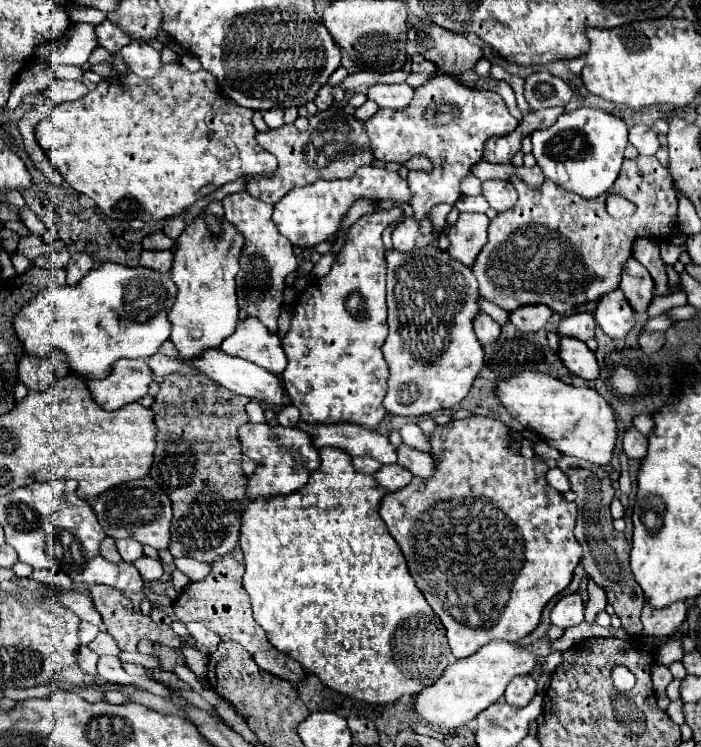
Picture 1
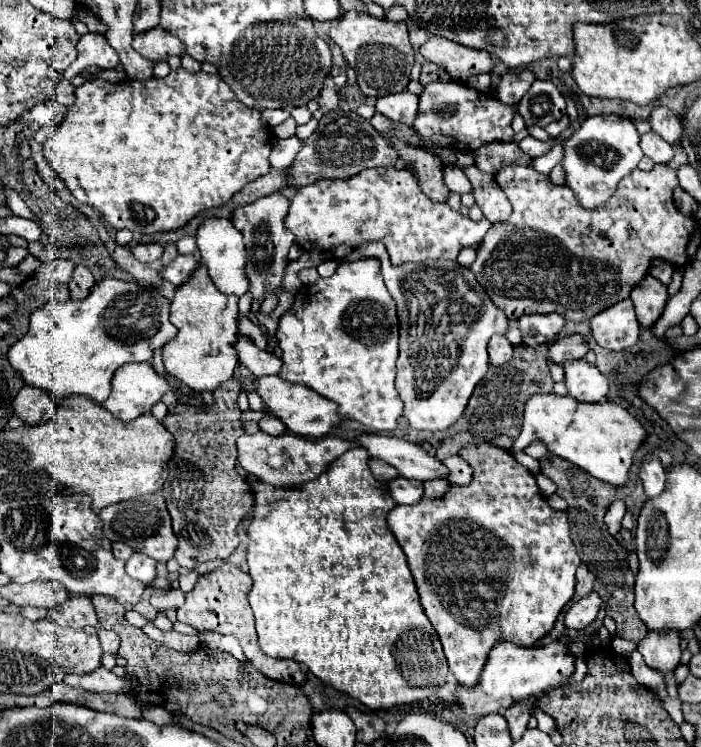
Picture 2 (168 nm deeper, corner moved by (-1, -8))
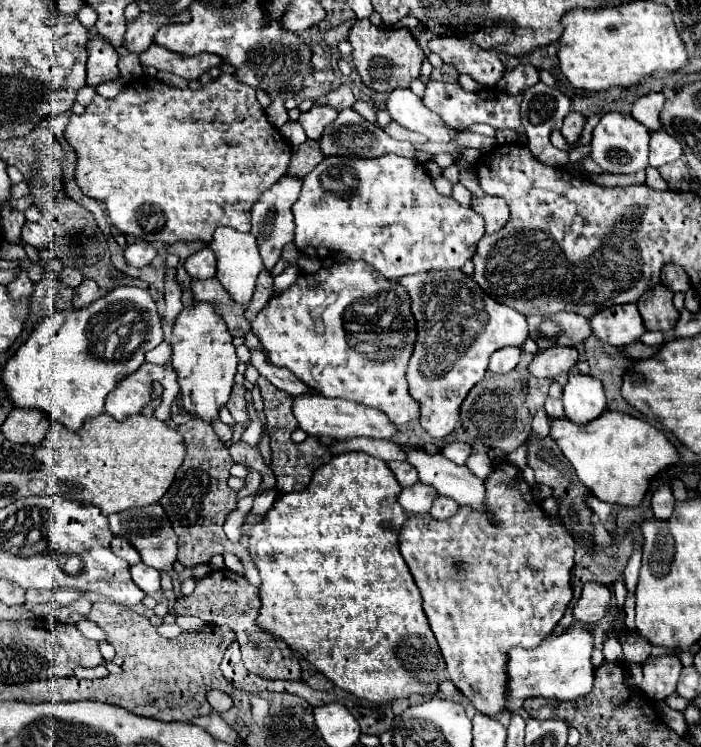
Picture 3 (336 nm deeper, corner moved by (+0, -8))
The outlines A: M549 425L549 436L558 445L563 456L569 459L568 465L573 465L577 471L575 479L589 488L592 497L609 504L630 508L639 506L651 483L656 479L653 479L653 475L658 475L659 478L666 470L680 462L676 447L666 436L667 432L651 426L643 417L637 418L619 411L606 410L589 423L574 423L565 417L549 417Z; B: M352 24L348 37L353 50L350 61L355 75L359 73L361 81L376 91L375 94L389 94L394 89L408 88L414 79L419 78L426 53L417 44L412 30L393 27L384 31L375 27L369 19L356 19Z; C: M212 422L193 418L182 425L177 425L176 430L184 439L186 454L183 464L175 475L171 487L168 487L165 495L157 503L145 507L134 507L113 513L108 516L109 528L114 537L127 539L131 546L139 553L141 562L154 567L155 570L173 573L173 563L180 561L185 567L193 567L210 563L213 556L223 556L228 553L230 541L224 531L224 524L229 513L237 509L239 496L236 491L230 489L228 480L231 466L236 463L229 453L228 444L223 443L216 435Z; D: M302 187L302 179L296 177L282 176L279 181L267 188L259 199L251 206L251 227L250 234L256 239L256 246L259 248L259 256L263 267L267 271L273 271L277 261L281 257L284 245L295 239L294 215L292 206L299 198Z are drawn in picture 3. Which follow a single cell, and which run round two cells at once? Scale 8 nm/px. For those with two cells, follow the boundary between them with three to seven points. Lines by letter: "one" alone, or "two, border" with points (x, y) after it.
A: one
B: one
C: two, border (158, 502), (164, 510), (172, 530), (176, 534), (177, 559)
D: one

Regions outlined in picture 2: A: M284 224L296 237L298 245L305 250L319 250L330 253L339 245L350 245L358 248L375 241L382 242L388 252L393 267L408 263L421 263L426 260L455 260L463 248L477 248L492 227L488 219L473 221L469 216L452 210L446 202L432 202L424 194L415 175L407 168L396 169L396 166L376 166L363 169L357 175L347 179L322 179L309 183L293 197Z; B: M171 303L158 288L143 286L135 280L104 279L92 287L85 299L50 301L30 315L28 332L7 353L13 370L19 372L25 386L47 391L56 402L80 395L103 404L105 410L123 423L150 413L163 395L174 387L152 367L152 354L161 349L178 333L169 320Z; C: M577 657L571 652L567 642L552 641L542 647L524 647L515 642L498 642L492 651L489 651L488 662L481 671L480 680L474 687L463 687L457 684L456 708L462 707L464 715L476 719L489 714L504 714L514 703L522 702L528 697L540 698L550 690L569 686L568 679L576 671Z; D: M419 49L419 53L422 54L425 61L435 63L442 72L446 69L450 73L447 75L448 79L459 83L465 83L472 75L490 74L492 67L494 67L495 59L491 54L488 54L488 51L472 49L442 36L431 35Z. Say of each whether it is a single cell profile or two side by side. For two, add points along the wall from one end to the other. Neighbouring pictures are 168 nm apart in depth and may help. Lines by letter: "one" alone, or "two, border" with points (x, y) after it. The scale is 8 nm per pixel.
A: one
B: two, border (150, 362), (130, 362), (121, 366), (112, 375), (110, 392), (103, 403)
C: one
D: one

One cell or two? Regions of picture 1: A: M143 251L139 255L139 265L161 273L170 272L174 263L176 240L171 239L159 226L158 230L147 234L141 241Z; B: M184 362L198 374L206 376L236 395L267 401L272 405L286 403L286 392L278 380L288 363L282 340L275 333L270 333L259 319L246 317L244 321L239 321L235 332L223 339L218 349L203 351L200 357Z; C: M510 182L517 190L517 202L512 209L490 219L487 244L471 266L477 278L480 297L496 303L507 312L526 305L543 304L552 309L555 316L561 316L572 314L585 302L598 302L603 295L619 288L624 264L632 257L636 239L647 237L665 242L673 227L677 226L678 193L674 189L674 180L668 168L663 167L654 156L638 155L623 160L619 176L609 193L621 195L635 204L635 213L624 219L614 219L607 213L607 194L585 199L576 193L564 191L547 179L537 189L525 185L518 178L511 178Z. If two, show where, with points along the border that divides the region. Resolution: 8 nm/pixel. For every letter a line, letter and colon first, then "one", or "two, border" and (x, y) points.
A: two, border (143, 250), (158, 250), (173, 250)
B: two, border (218, 349), (222, 349), (232, 356), (250, 360), (273, 372), (278, 377)
C: one

